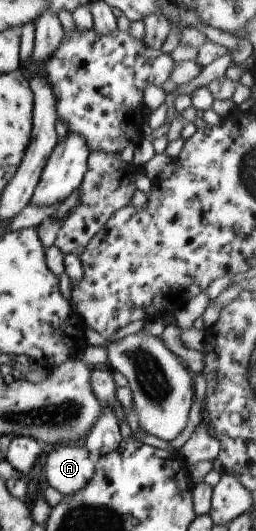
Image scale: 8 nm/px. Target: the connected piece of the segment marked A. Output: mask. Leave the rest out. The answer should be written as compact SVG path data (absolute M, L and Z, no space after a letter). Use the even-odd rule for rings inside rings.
M67 445L56 447L44 455L47 483L63 495L75 495L95 475L95 465L86 447Z

